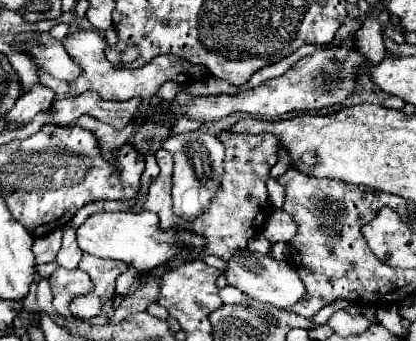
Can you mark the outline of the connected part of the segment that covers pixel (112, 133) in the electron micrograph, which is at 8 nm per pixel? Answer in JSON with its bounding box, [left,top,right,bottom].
[74,115,134,161]

